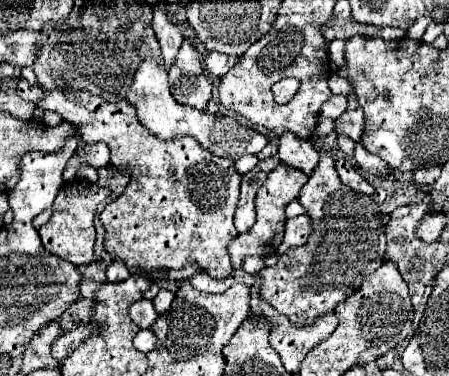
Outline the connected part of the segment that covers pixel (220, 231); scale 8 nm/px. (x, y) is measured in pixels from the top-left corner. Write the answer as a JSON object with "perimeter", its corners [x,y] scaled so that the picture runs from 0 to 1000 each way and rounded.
{"perimeter":[[[127,231],[118,242],[96,237],[96,263],[82,269],[82,285],[100,295],[127,295],[145,322],[158,322],[171,338],[185,380],[207,386],[234,375],[247,396],[247,434],[265,449],[287,449],[287,492],[265,519],[265,529],[243,540],[225,566],[225,588],[238,614],[234,662],[247,673],[252,689],[274,689],[287,726],[323,731],[345,715],[403,715],[421,694],[439,694],[439,705],[479,742],[497,742],[514,726],[506,652],[514,636],[528,630],[519,566],[528,551],[537,492],[537,465],[528,460],[514,423],[461,407],[448,386],[439,386],[430,364],[399,364],[372,375],[345,364],[310,322],[305,290],[278,263],[243,274],[198,242],[149,242],[140,231]]]}

